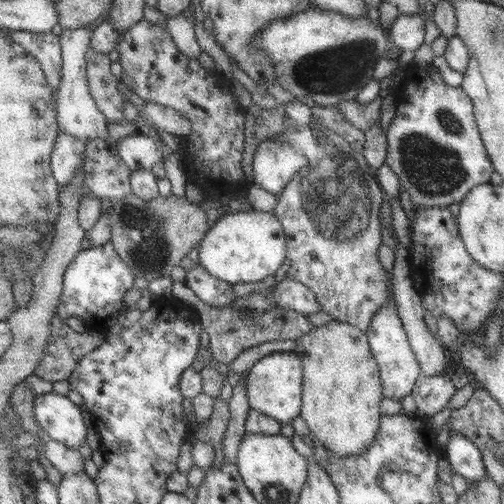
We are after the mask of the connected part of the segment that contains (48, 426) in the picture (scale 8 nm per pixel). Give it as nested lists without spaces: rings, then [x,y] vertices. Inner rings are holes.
[[[43,393],[36,397],[35,406],[38,423],[50,437],[74,449],[85,443],[83,412],[67,394]]]

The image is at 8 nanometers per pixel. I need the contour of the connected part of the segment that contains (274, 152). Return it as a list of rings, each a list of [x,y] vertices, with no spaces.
[[[275,137],[257,145],[251,164],[251,184],[277,195],[292,178],[297,168],[305,166],[303,153],[287,143],[277,143]]]

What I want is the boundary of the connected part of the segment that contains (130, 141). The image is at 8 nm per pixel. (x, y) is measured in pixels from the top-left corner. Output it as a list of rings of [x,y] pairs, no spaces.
[[[142,133],[125,136],[114,143],[121,162],[132,171],[151,170],[153,164],[163,160],[169,152],[161,142]]]

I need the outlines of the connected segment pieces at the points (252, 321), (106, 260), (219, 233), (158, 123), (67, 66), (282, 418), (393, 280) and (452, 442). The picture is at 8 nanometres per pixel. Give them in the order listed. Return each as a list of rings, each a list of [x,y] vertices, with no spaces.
[[[172,281],[172,293],[180,298],[189,307],[193,307],[202,329],[208,336],[208,350],[211,353],[210,359],[230,364],[232,360],[243,350],[269,342],[272,340],[297,340],[305,336],[313,325],[307,321],[304,314],[291,309],[278,307],[270,296],[264,292],[251,292],[233,298],[227,306],[209,306],[195,297],[195,293],[185,285],[183,281]]]
[[[110,241],[101,246],[86,247],[70,264],[65,274],[63,296],[61,296],[58,314],[64,320],[76,316],[83,321],[89,332],[95,330],[95,334],[105,333],[111,325],[117,323],[119,317],[123,316],[125,312],[123,296],[131,286],[133,286],[133,272],[120,260],[120,256],[115,252]]]
[[[227,211],[208,228],[197,245],[199,266],[212,277],[237,284],[259,282],[272,276],[286,258],[285,235],[281,223],[271,212]]]
[[[144,103],[143,118],[152,128],[161,132],[167,132],[167,134],[175,134],[180,138],[189,136],[191,132],[189,122],[175,110],[157,103]]]
[[[86,26],[79,29],[63,29],[60,35],[64,57],[63,79],[61,79],[61,88],[56,95],[60,130],[86,142],[93,140],[93,138],[108,140],[108,123],[103,114],[96,108],[95,101],[89,94],[87,86],[87,51],[91,46],[91,33]]]
[[[273,351],[255,362],[245,374],[245,397],[249,409],[270,416],[280,424],[291,423],[300,413],[302,392],[301,359],[289,351]]]
[[[397,242],[397,246],[393,246],[395,259],[391,272],[389,272],[389,275],[391,275],[391,278],[389,278],[390,296],[393,299],[395,310],[397,310],[397,314],[402,322],[403,330],[406,332],[407,342],[410,344],[422,374],[424,376],[443,375],[448,351],[445,351],[437,335],[431,335],[431,332],[429,332],[423,321],[421,299],[419,299],[417,291],[413,288],[413,283],[410,278],[410,266],[407,262],[408,255],[404,249],[399,242]]]
[[[449,431],[444,458],[449,461],[453,472],[461,475],[465,481],[469,482],[469,485],[486,478],[477,445],[457,432]]]

